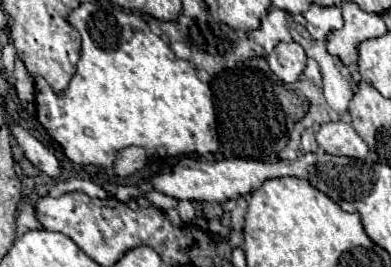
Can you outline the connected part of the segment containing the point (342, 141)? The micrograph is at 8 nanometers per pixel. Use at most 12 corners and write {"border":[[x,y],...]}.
{"border":[[343,121],[323,123],[318,146],[331,155],[365,159],[367,143]]}

